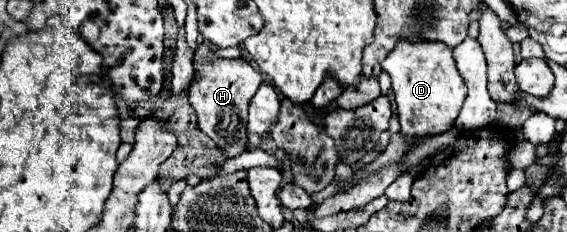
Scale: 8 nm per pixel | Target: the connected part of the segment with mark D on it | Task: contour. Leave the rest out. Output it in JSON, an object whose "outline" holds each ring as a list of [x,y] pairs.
{"outline":[[[399,40],[395,50],[381,62],[381,68],[391,76],[391,86],[397,98],[397,118],[405,138],[423,140],[425,136],[443,134],[455,126],[459,108],[467,98],[467,86],[455,68],[449,46],[439,42],[413,44]]]}

